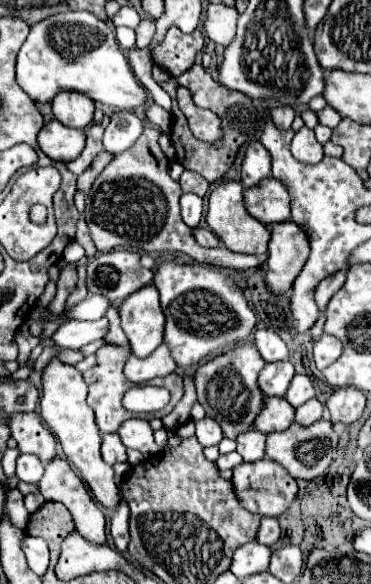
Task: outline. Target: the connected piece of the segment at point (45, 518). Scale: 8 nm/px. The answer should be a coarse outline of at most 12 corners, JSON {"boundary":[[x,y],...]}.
{"boundary":[[47,502],[27,524],[59,556],[61,540],[73,530],[73,516],[59,502]]}

